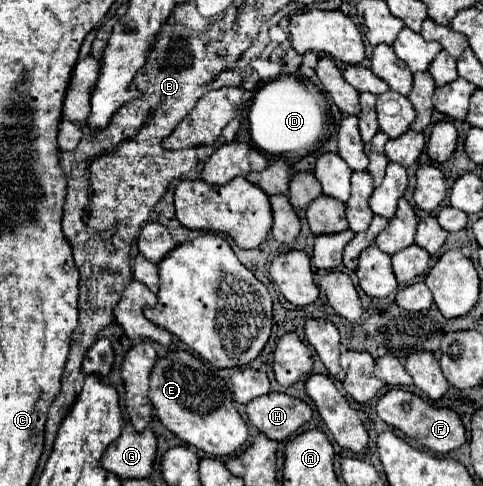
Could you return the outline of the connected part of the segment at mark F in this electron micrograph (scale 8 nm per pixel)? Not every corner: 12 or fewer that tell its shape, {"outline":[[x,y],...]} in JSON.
{"outline":[[389,390],[377,414],[435,454],[465,444],[451,408]]}

